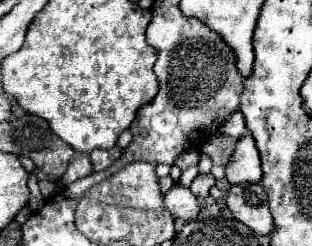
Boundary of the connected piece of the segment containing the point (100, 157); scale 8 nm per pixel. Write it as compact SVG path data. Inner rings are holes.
M111 148L111 150L93 150L93 152L89 152L91 164L93 164L93 172L101 172L101 170L109 168L119 156L121 156L121 150L119 150L119 148Z

